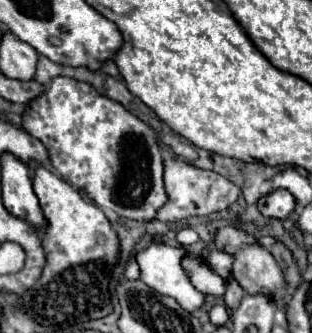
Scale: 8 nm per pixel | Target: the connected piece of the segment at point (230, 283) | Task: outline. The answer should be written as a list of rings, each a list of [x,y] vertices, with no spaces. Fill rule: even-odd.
[[[233,278],[227,280],[227,292],[225,292],[223,298],[225,298],[225,306],[227,308],[231,308],[231,310],[239,308],[239,302],[243,298],[243,288],[239,286],[237,280],[233,280]]]

